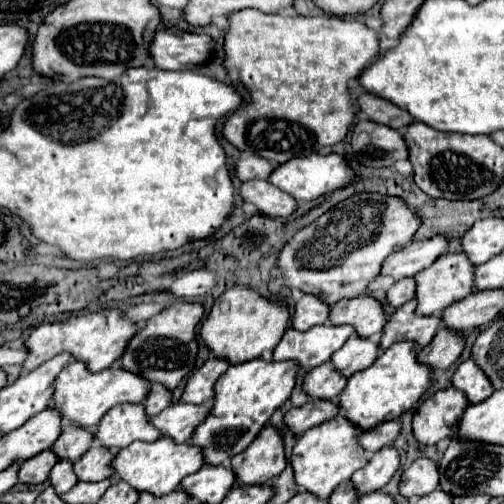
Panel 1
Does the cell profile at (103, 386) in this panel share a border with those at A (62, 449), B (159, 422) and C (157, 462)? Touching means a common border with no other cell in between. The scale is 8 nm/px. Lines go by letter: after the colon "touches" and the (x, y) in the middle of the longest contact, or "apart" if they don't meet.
A: touches (78, 426)
B: apart
C: apart

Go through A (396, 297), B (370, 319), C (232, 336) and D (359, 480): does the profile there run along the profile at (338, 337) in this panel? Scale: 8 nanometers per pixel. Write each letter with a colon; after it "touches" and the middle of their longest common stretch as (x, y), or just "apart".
A: apart
B: touches (343, 324)
C: touches (280, 338)
D: apart

